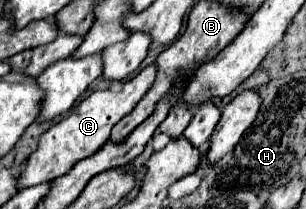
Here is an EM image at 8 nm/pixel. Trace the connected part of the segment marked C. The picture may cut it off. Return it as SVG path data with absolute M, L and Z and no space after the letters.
M148 66L144 68L138 76L134 76L132 80L124 82L120 88L116 90L96 90L92 92L86 100L82 100L68 116L64 116L60 122L56 122L54 126L50 126L38 140L38 148L28 156L24 168L18 174L18 182L16 188L28 188L28 186L38 186L44 182L50 182L58 176L68 174L68 170L72 170L72 166L88 156L92 156L100 146L104 146L104 142L108 142L110 138L110 130L112 126L122 120L136 104L138 100L148 92L148 88L152 86L156 78L156 66Z

